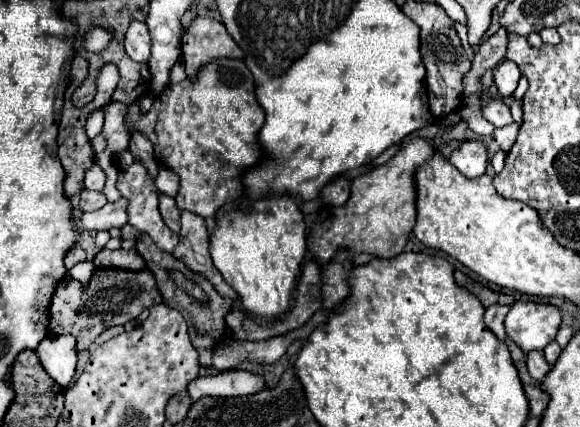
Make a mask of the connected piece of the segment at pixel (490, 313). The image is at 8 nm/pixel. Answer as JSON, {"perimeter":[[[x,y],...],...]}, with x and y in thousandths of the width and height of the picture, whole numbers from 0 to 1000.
{"perimeter":[[[845,714],[838,724],[838,738],[834,738],[834,756],[848,770],[848,780],[859,789],[859,794],[869,794],[872,789],[872,775],[869,775],[869,742],[876,733],[876,714]]]}

